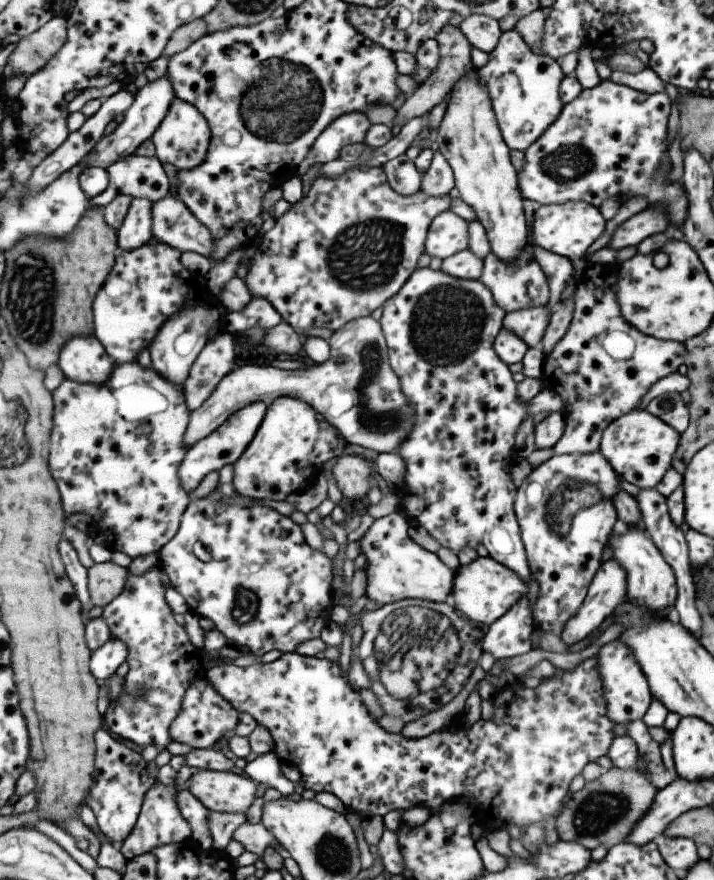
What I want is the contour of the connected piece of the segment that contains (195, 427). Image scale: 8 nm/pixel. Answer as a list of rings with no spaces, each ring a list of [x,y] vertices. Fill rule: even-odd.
[[[370,315],[350,320],[347,324],[332,332],[326,340],[328,344],[328,357],[319,364],[313,364],[306,368],[295,370],[279,370],[269,365],[252,364],[249,361],[239,361],[236,365],[215,385],[211,394],[203,401],[203,404],[195,410],[189,411],[187,426],[183,431],[183,446],[189,448],[202,438],[209,436],[220,424],[223,424],[230,414],[233,414],[242,406],[261,401],[263,404],[271,404],[272,400],[279,397],[291,397],[308,404],[315,412],[319,412],[349,445],[357,444],[361,448],[373,450],[373,452],[395,452],[404,442],[414,425],[414,410],[402,393],[400,382],[393,369],[389,366],[386,344],[378,321]]]

